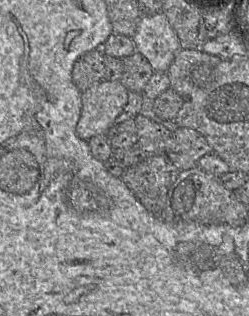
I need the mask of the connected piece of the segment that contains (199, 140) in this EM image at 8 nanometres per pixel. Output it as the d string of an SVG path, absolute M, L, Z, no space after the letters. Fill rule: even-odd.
M178 127L172 136L172 149L166 157L179 171L197 167L204 155L212 153L211 146L199 132L186 127Z

